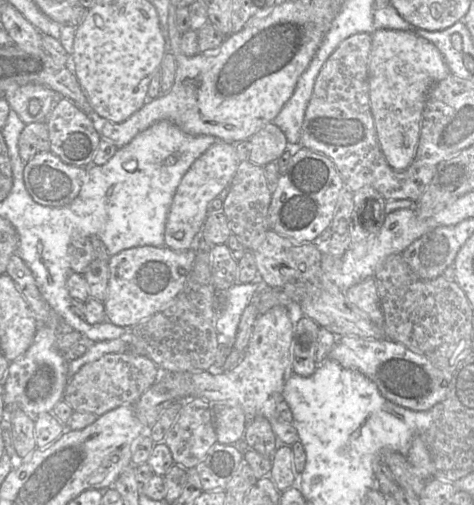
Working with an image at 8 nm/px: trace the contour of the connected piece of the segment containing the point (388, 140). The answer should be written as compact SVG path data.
M375 30L369 55L369 99L379 147L389 164L396 171L405 170L412 162L419 142L422 114L427 95L439 81L451 74L443 55L428 40L410 32L396 30Z

